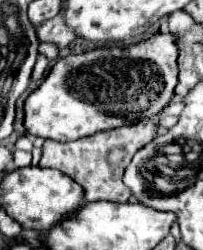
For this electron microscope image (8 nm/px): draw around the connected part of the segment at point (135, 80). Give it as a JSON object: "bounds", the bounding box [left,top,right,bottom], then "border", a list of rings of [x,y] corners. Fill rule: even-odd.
{"bounds":[25,32,177,142],"border":[[[167,32],[127,46],[99,48],[59,60],[25,102],[25,128],[33,136],[71,142],[99,130],[137,124],[169,106],[177,86],[177,44]]]}

